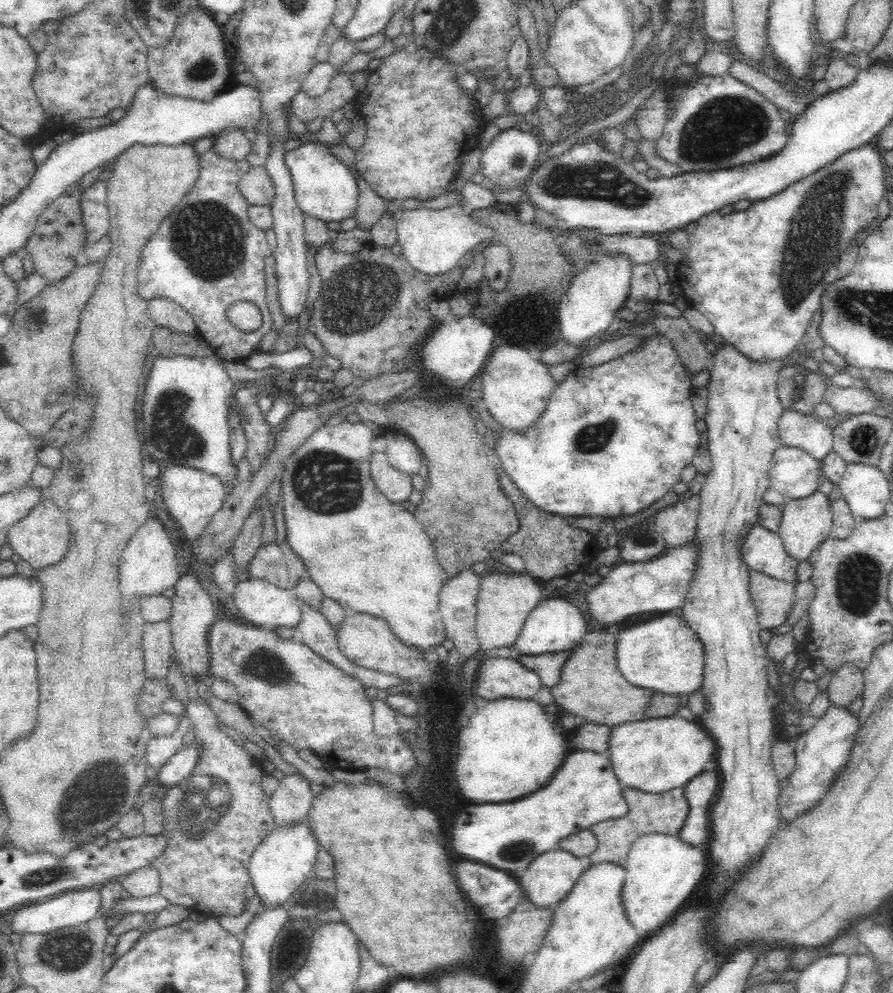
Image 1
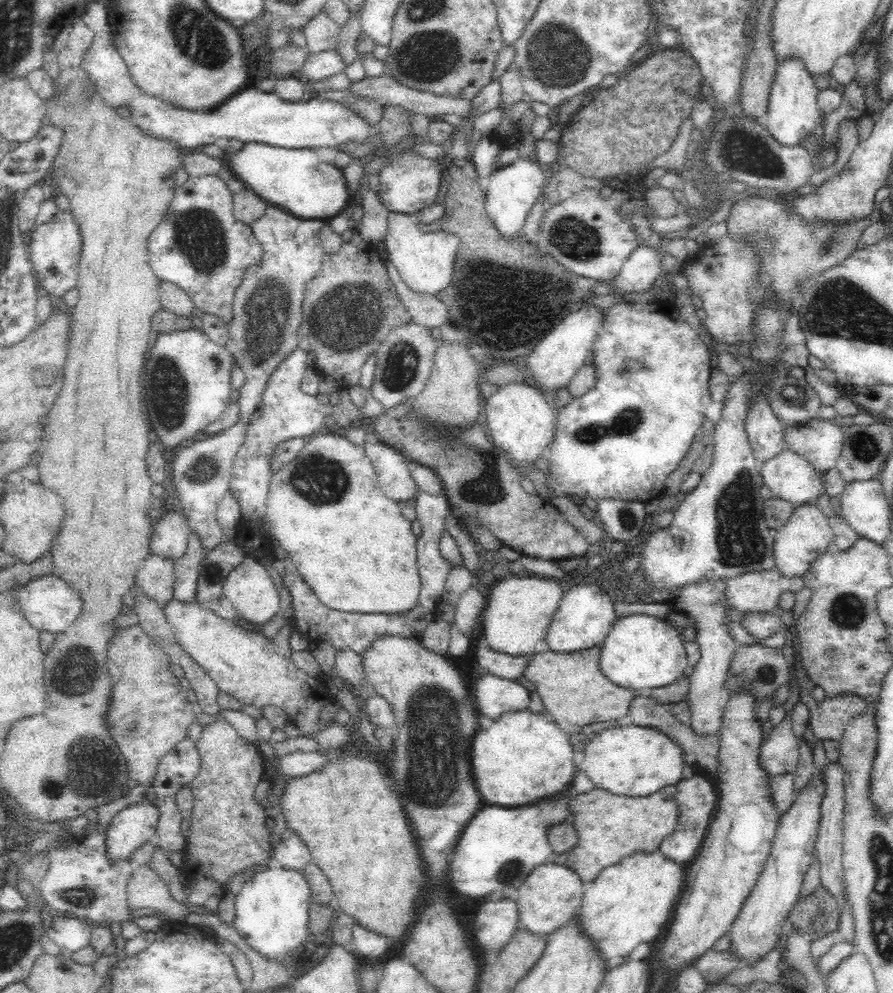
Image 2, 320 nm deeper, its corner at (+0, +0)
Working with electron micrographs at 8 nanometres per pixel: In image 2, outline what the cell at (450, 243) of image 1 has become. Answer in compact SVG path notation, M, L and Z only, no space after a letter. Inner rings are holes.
M389 211L387 229L388 262L394 264L402 282L415 293L438 296L450 284L454 252L458 251L460 238L448 232L421 232L413 214L392 211Z

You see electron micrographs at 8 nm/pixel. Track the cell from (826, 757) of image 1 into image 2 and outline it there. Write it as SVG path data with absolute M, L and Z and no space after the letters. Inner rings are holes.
M814 774L808 786L796 794L792 806L779 818L771 851L764 870L760 873L752 892L734 919L730 928L731 950L741 958L756 962L764 957L781 938L784 925L788 922L792 904L798 900L803 878L810 868L812 850L815 849L820 824L820 802L825 785L820 776Z

